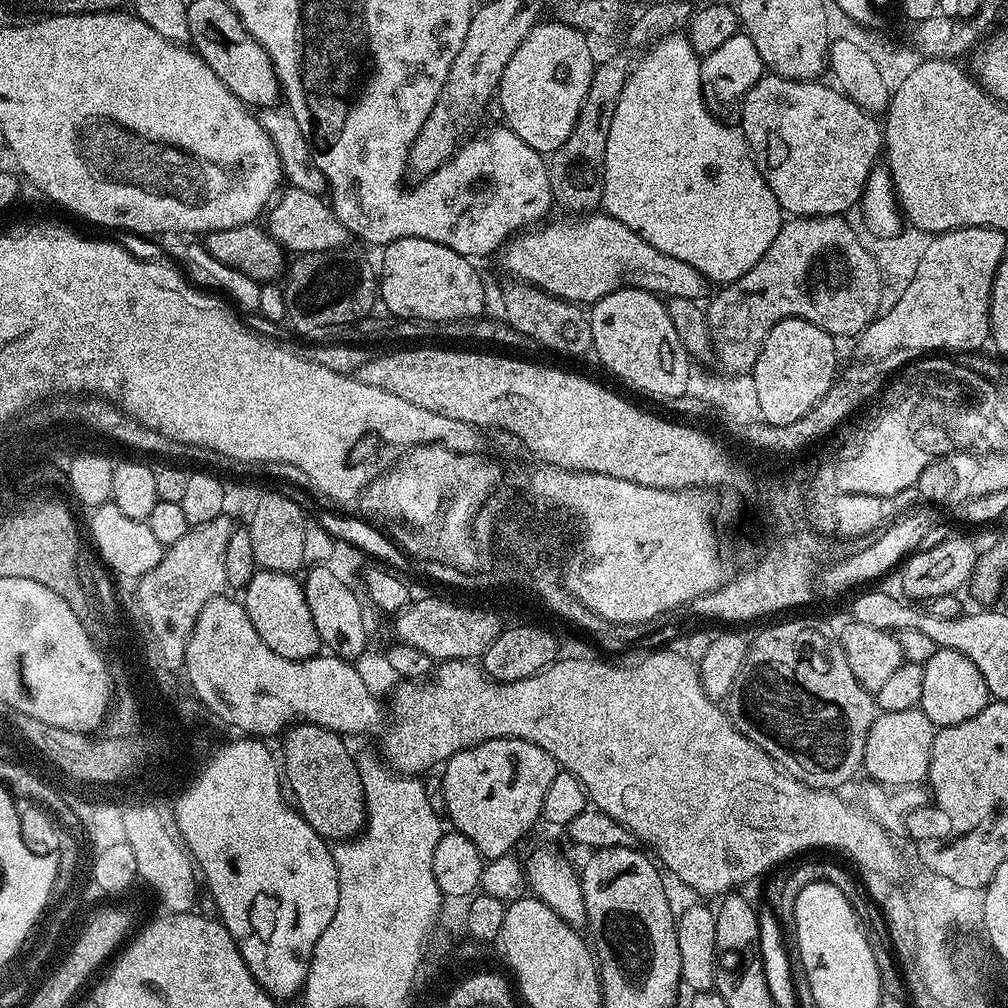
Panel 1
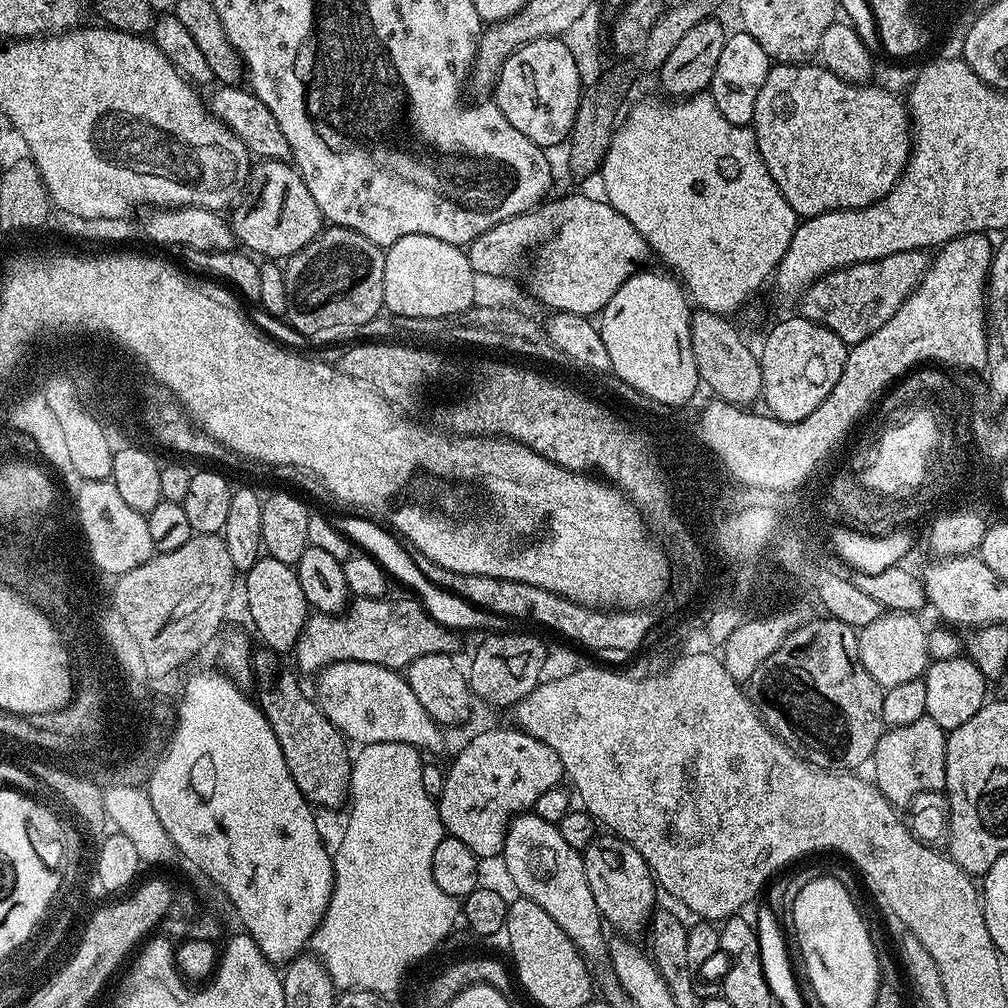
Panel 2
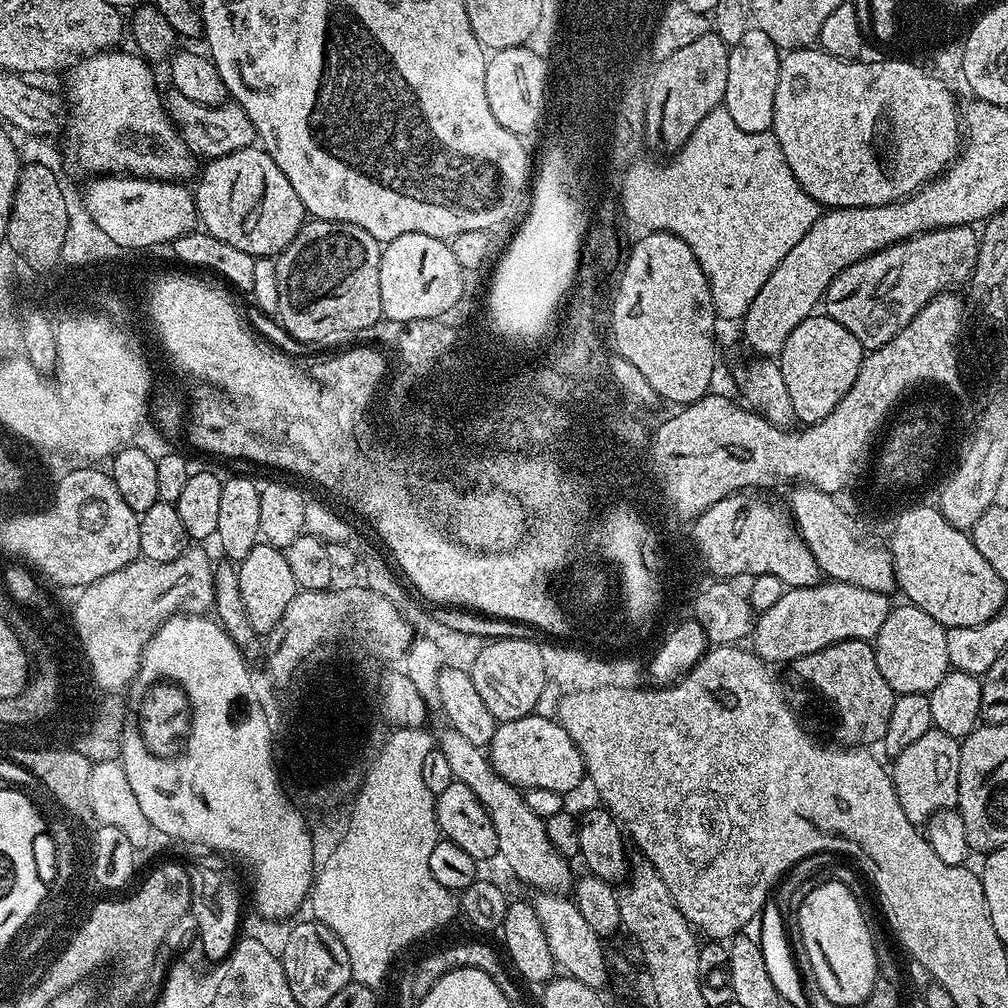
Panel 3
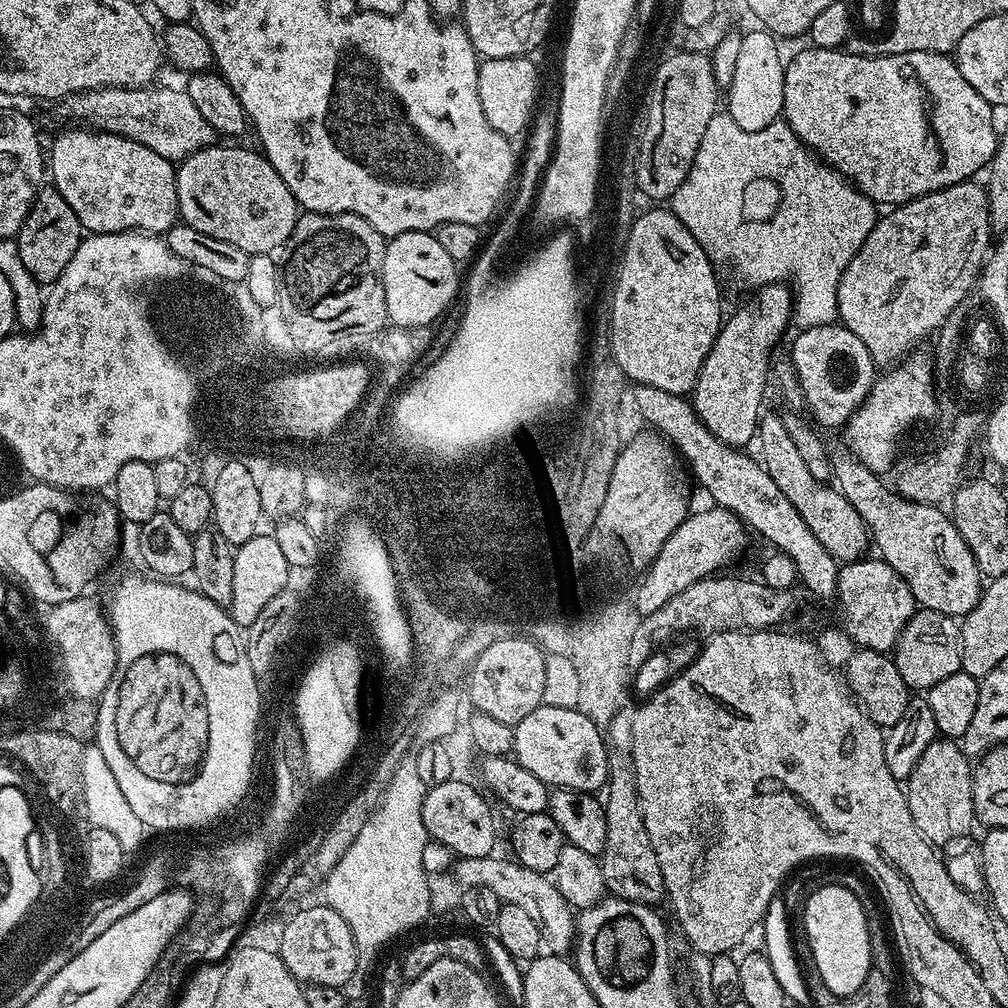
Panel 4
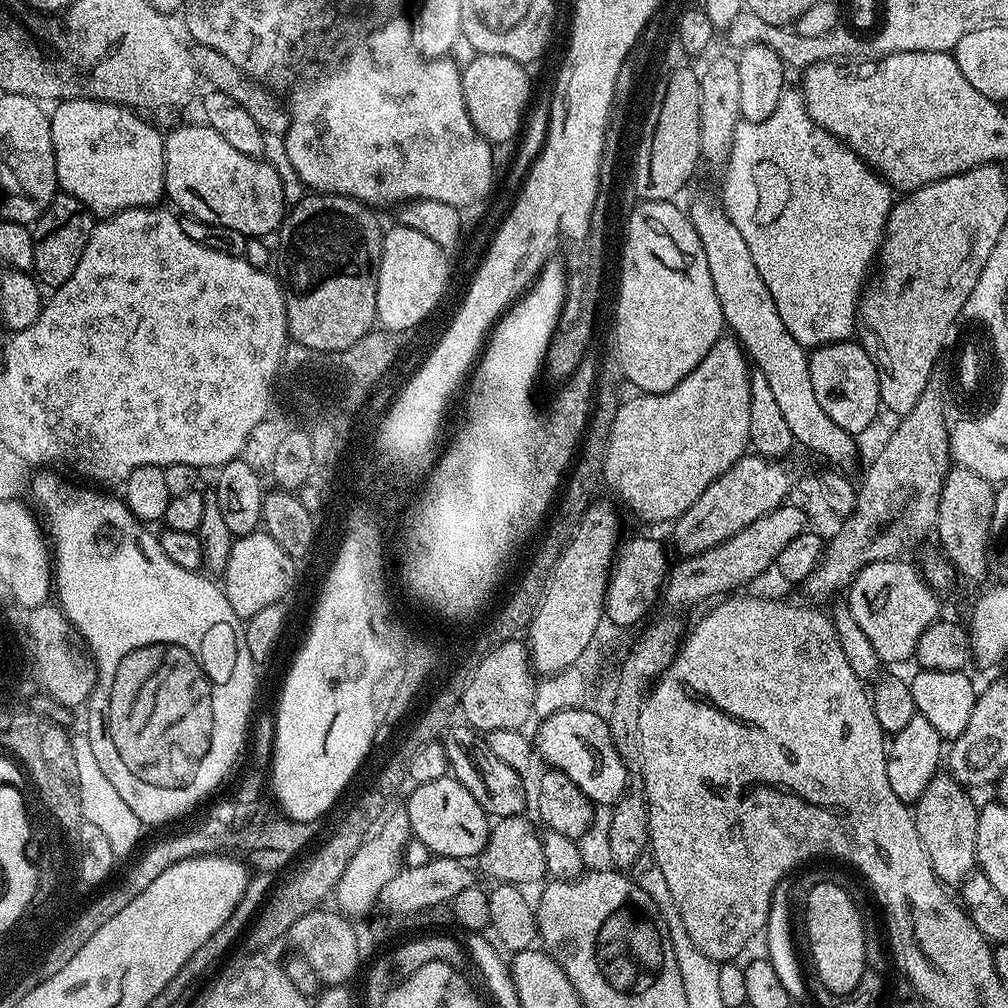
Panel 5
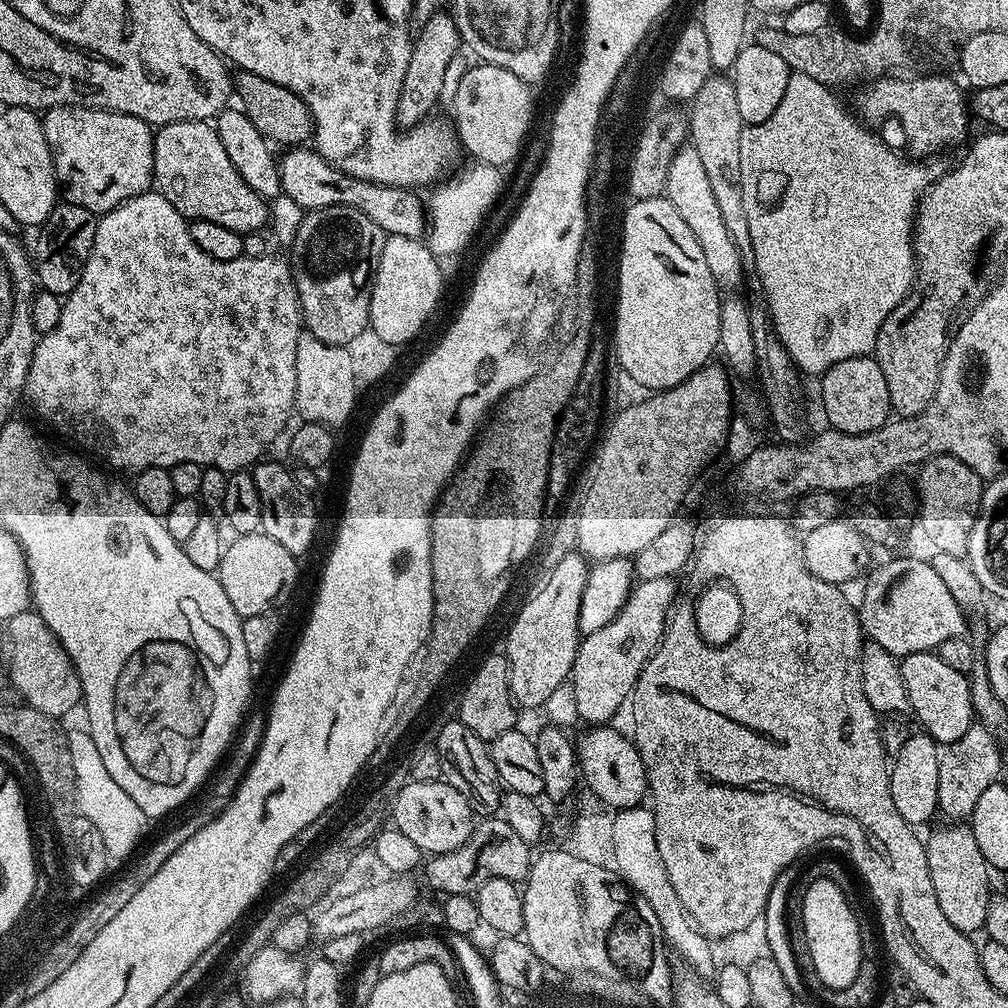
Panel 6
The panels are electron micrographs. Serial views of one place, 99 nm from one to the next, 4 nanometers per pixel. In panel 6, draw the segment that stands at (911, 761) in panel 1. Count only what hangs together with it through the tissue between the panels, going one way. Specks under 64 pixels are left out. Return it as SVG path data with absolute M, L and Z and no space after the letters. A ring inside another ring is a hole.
M944 822L941 828L926 836L926 866L930 870L930 882L934 886L934 898L942 906L950 926L969 934L976 934L984 927L988 904L994 897L990 869L971 827L960 822Z

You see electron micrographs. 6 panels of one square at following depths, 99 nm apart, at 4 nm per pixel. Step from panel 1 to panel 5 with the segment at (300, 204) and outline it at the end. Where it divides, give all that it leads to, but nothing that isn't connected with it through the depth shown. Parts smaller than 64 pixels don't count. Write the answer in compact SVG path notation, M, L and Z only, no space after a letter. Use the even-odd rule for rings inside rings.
M203 122L188 124L177 132L167 133L164 141L164 194L167 203L172 203L171 207L177 213L185 212L186 215L209 224L212 227L209 229L220 229L245 238L268 238L286 219L284 184L270 165L260 163L264 162L238 154L238 150L234 150L226 138L222 138L222 134Z

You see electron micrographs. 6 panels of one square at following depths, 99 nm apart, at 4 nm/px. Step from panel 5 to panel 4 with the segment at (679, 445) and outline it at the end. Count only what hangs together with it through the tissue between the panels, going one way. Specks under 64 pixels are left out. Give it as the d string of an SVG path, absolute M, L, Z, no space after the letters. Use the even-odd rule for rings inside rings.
M769 282L759 289L753 304L740 308L723 321L714 346L702 362L702 370L690 399L700 420L720 441L743 449L752 444L762 415L764 387L770 384L772 351L794 320L794 292L787 283Z

